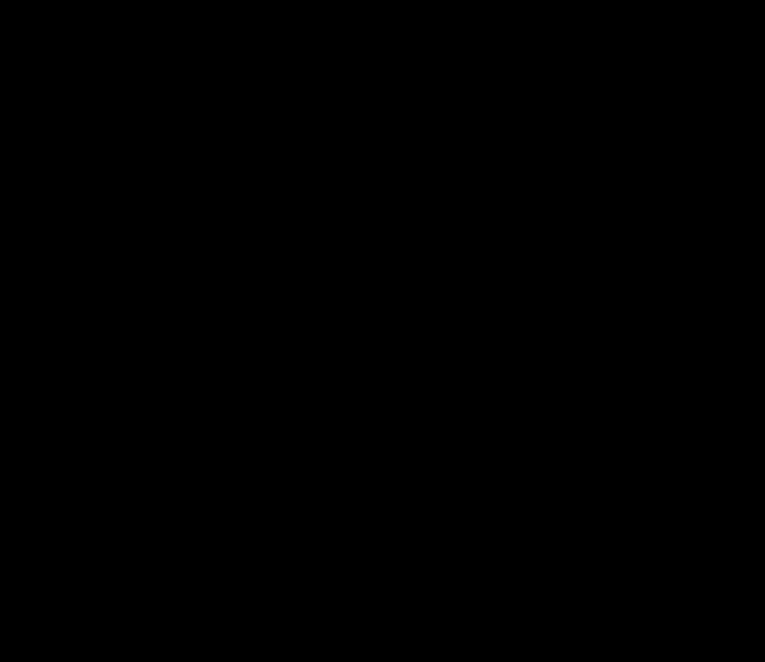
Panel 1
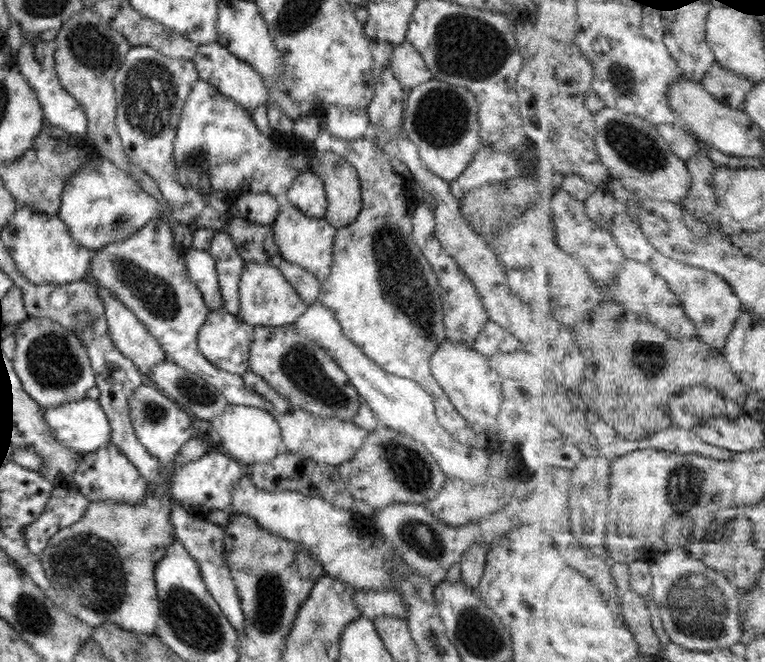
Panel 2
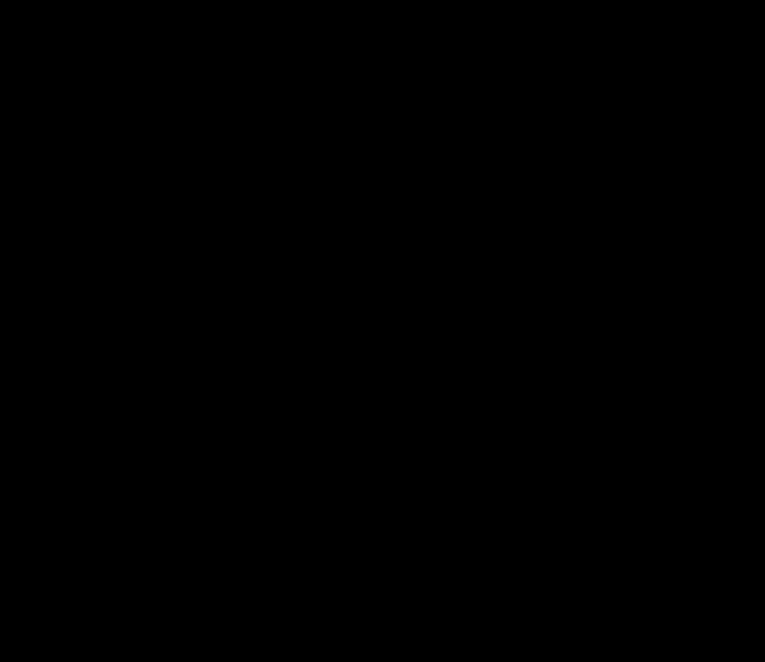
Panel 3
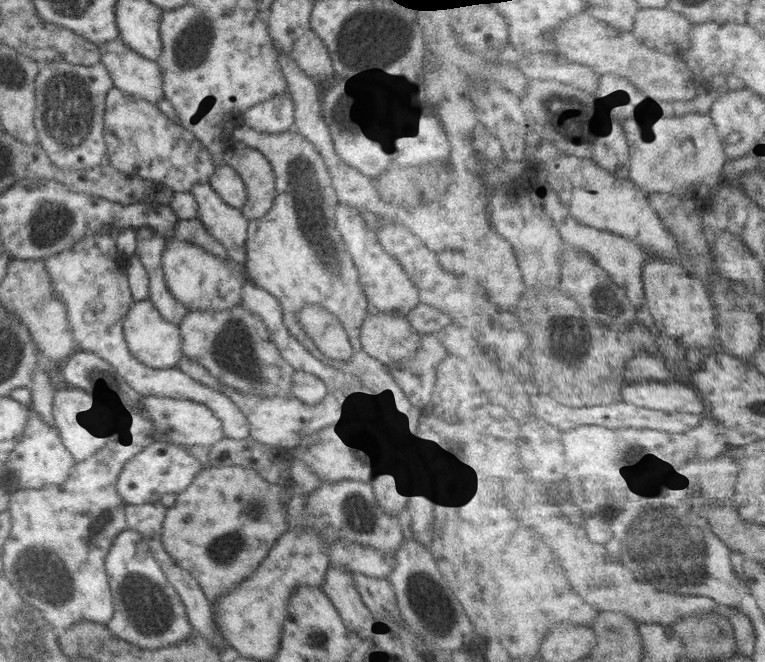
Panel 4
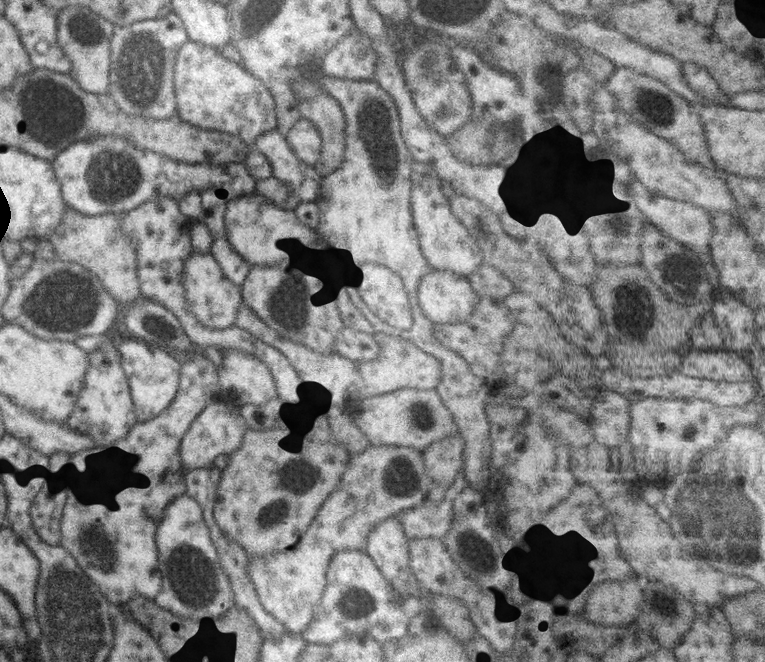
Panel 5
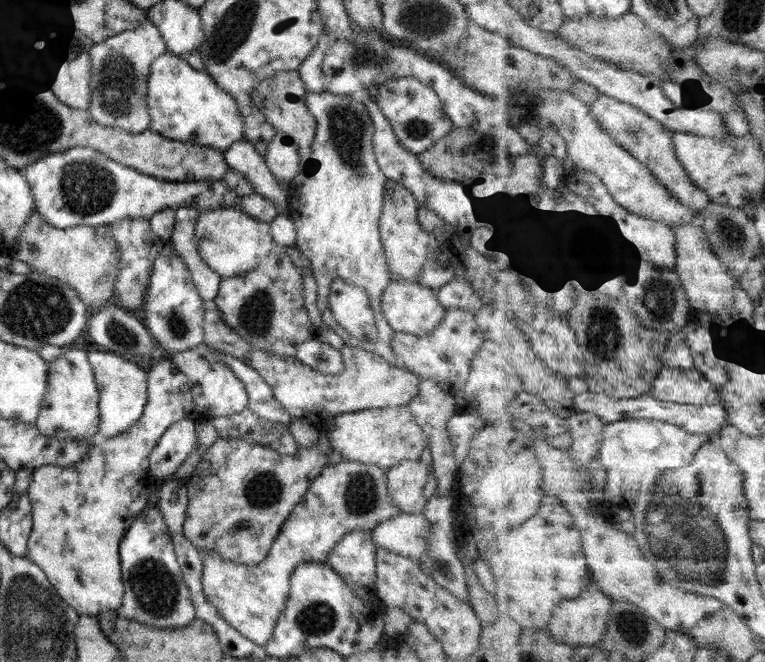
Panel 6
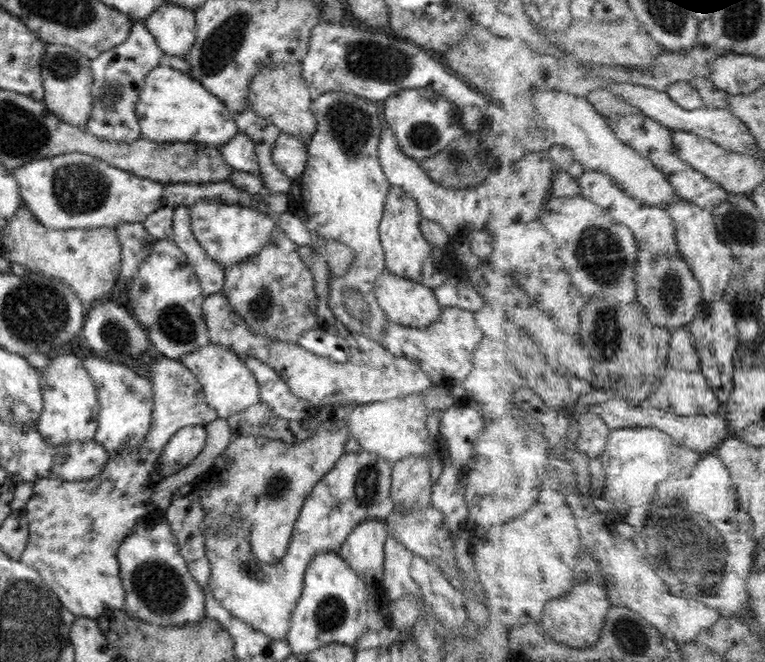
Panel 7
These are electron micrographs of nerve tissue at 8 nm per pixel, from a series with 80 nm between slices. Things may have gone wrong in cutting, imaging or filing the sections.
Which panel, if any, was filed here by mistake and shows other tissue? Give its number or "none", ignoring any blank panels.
none

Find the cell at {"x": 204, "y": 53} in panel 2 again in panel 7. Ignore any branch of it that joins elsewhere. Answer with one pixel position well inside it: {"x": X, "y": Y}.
{"x": 174, "y": 29}

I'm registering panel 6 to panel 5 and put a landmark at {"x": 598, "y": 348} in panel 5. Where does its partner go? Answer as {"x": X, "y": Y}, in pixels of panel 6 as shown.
{"x": 566, "y": 368}

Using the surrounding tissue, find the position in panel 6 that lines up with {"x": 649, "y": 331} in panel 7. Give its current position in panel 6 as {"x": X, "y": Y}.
{"x": 646, "y": 334}

